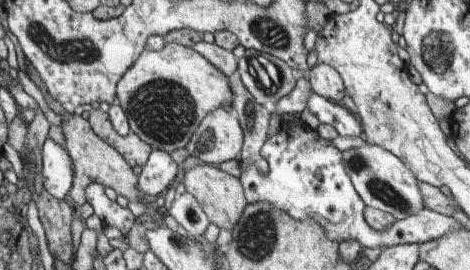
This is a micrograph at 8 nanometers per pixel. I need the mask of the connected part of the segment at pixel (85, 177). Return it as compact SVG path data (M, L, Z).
M66 109L66 113L62 113L62 133L64 133L64 145L66 145L66 151L72 159L72 165L74 165L74 180L73 187L70 189L67 199L73 204L73 206L82 206L86 203L85 192L86 187L90 186L90 183L100 183L104 188L112 188L118 196L123 196L132 201L142 205L144 207L144 213L152 217L158 225L162 226L162 215L158 209L154 209L152 205L143 203L144 195L140 195L138 191L138 176L132 173L130 164L126 163L126 159L113 148L112 145L106 140L102 140L96 132L92 131L88 120L84 119L82 115L73 114L71 109Z

